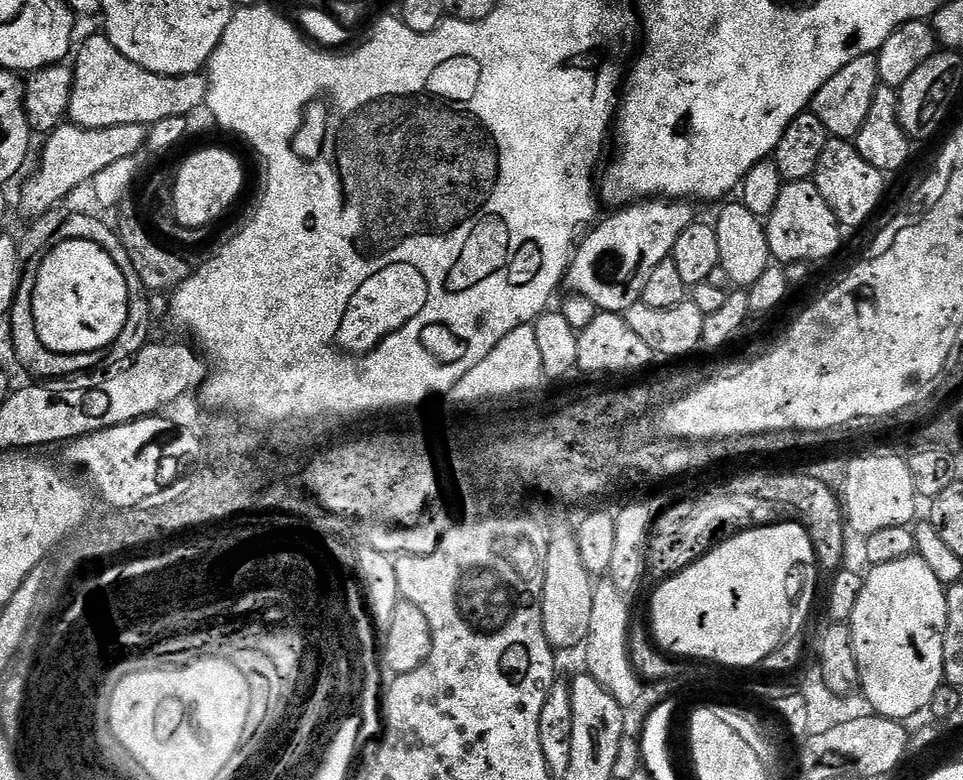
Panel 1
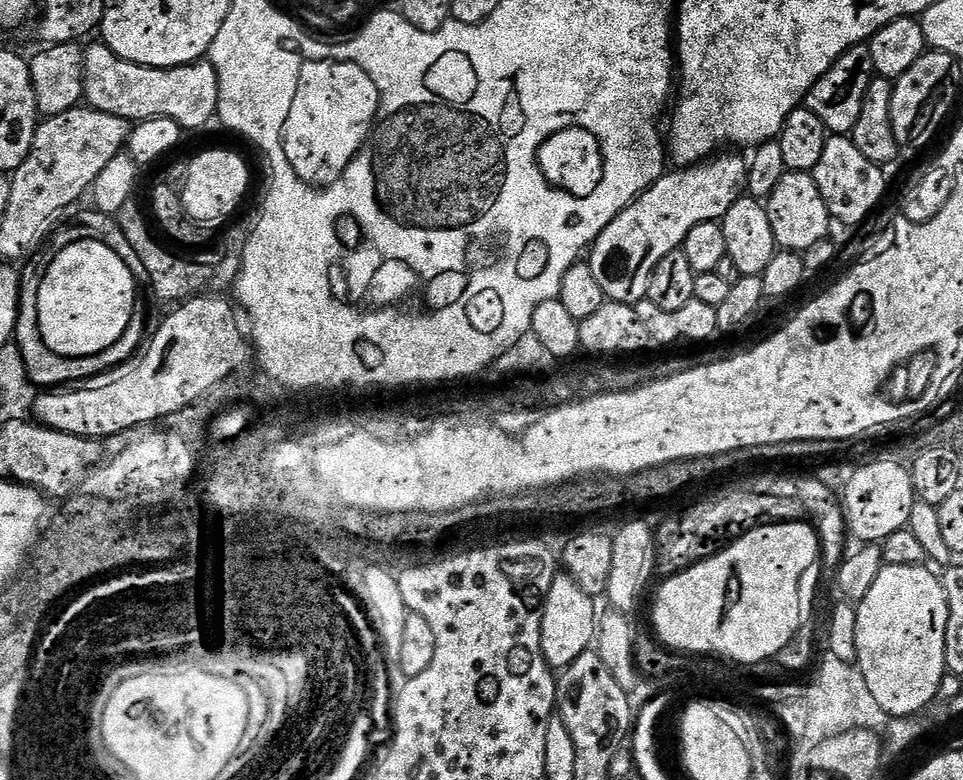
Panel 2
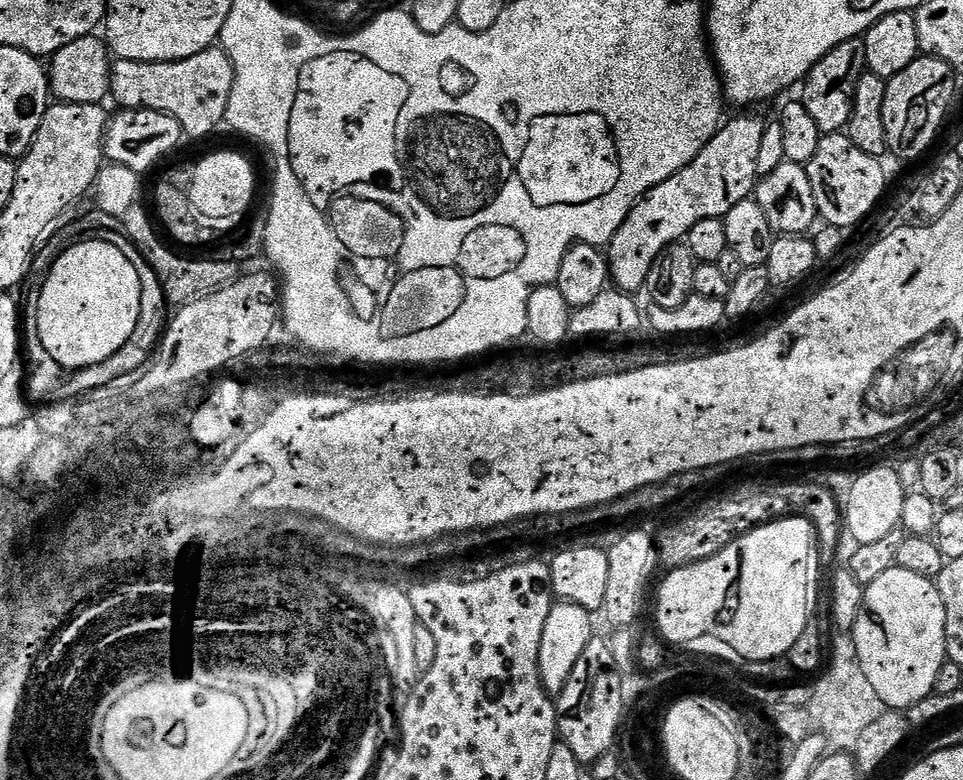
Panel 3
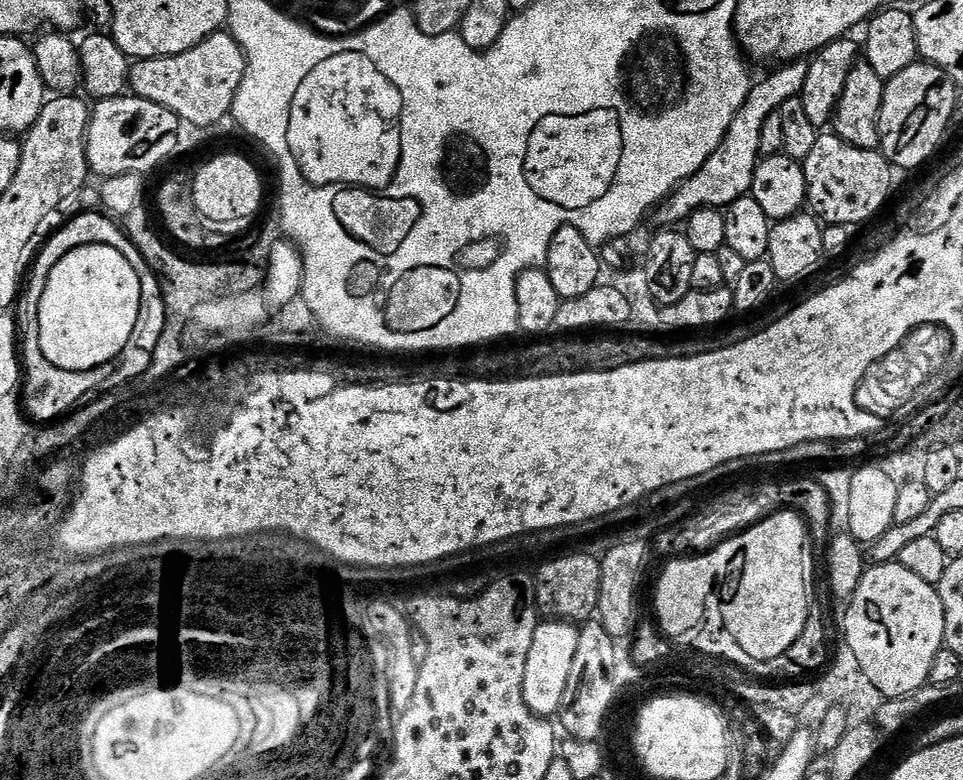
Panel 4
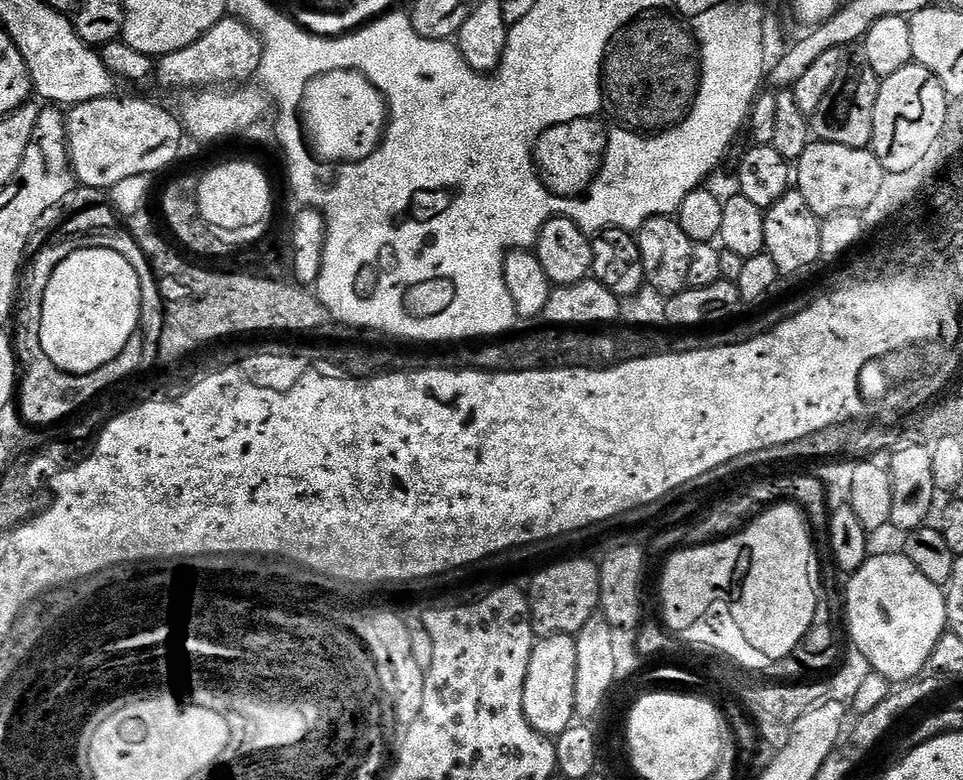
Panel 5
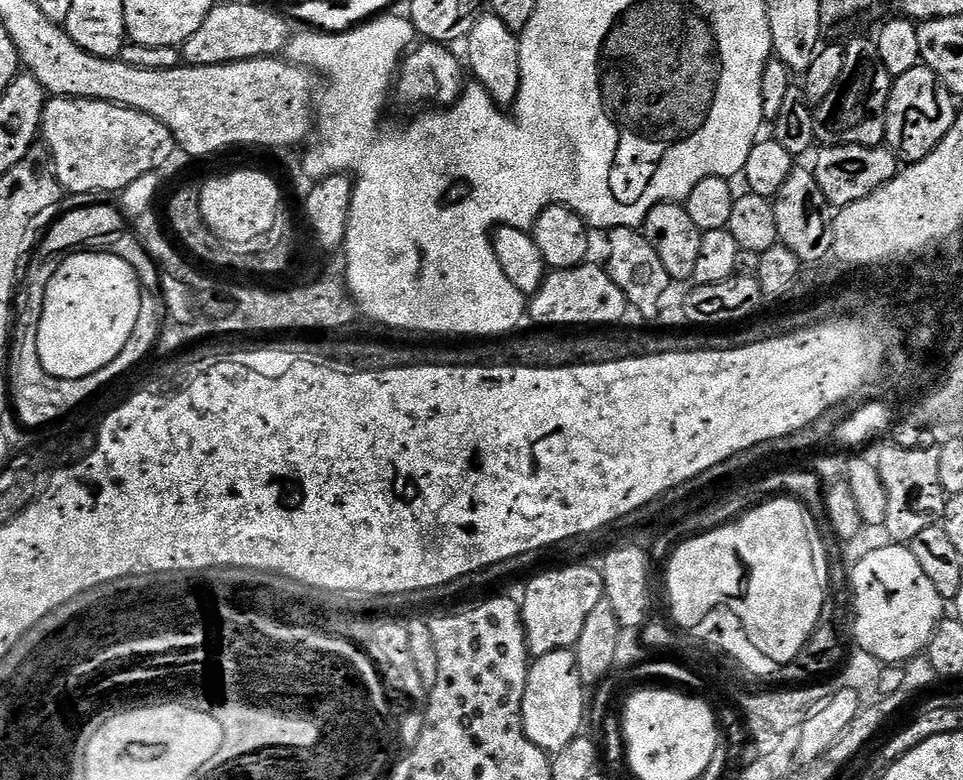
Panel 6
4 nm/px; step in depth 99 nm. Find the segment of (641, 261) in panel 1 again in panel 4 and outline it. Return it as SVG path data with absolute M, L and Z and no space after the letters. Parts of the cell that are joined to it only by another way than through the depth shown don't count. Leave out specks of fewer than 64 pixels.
M801 58L779 65L777 72L769 74L765 80L757 79L748 92L746 102L738 110L734 122L726 130L718 150L710 154L701 168L696 171L689 180L683 180L676 191L659 205L661 225L680 226L687 221L694 210L703 208L727 209L738 198L749 195L752 190L752 179L756 165L760 163L760 143L762 142L762 126L766 126L766 118L770 114L779 112L782 102L799 96L802 86L806 82L808 73L808 60Z

